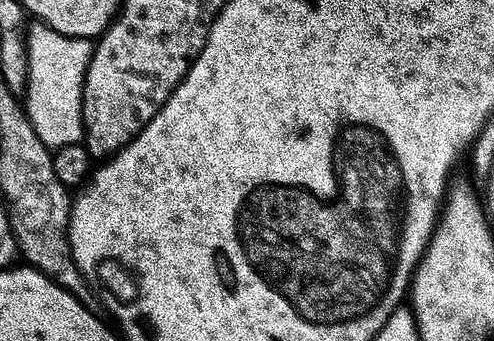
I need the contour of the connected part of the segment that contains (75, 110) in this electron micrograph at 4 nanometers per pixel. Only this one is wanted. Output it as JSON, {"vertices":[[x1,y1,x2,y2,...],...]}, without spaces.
{"vertices":[[39,23,33,24,26,36,29,57,28,121,47,149,55,151,81,144,84,137,84,80,92,62,93,42,67,37,49,25]]}

